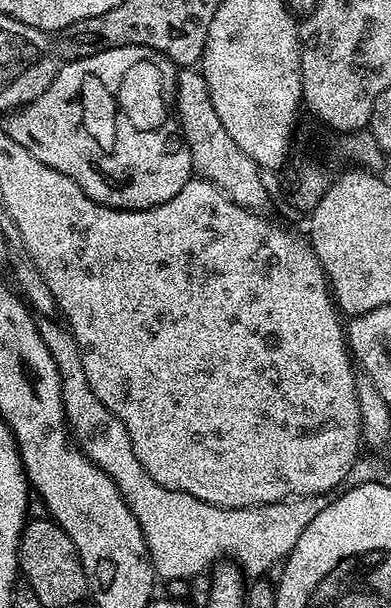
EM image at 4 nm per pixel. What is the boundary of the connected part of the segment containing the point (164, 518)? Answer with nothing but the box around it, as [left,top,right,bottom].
[55,354,329,581]

